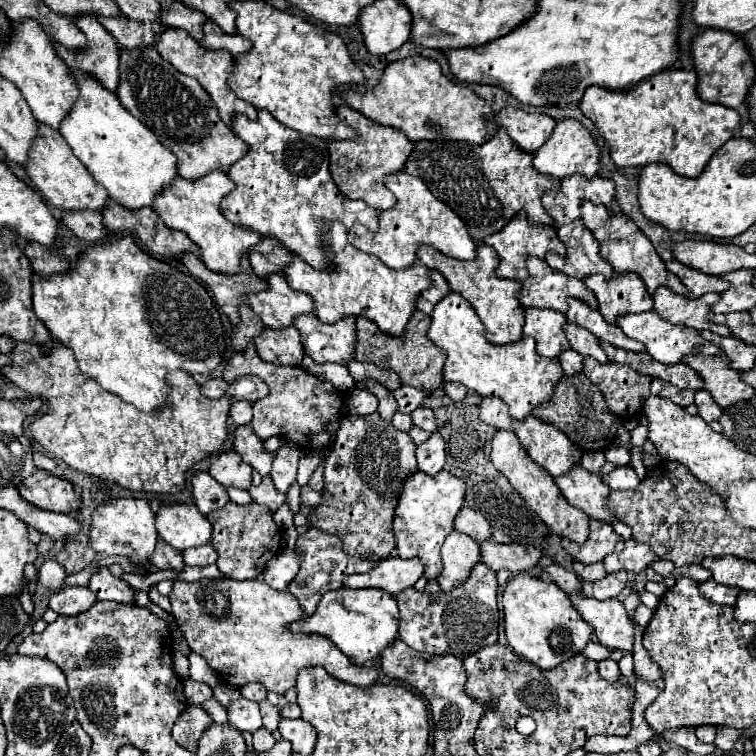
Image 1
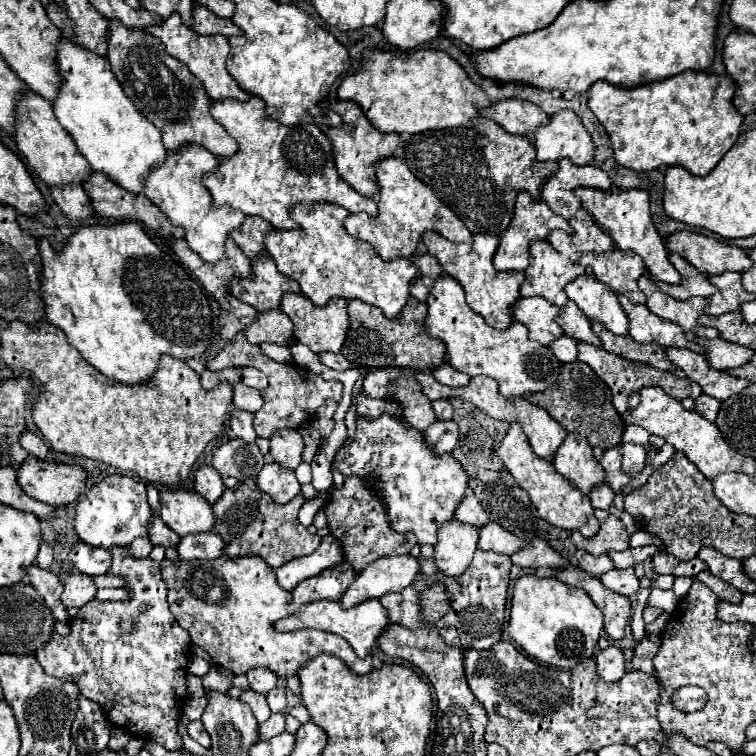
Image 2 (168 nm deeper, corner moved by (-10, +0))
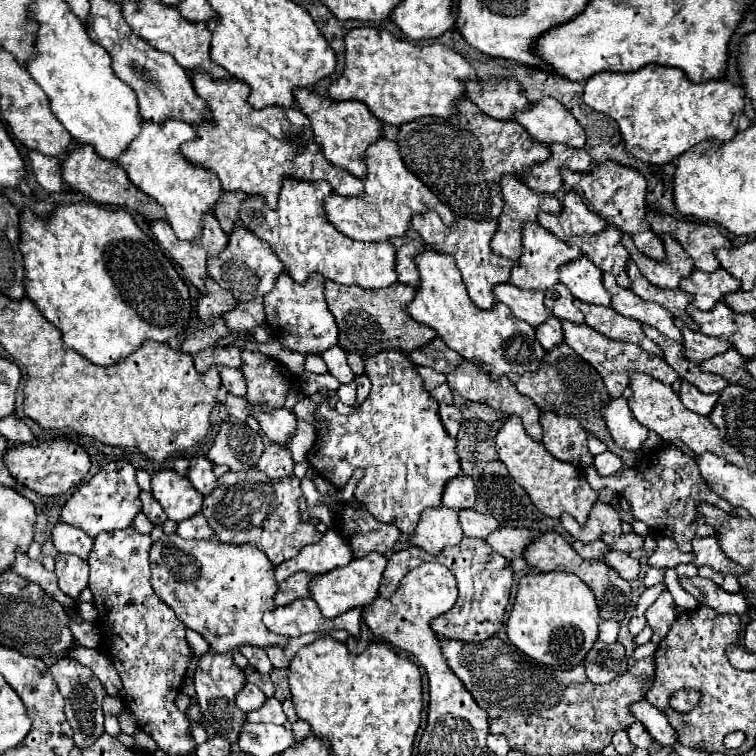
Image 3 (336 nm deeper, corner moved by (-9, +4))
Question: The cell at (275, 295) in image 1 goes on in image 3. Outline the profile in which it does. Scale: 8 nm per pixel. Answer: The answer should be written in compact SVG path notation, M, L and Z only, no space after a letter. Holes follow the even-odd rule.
M237 226L233 230L233 234L229 236L229 244L227 248L217 256L211 258L207 264L207 274L225 290L229 290L237 300L245 302L251 300L255 296L265 296L273 290L273 284L277 282L279 274L283 274L283 262L277 260L277 256L273 254L273 250L269 248L269 244L265 240L259 240L257 236L253 236L247 228Z

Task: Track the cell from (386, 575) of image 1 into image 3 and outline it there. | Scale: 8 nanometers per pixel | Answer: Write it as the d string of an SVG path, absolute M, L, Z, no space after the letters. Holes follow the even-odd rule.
M371 552L365 558L351 560L343 568L335 568L331 572L317 576L317 580L311 582L311 598L319 604L323 616L327 616L327 618L335 618L357 606L363 608L379 596L379 586L381 586L385 568L387 568L387 558L379 552Z

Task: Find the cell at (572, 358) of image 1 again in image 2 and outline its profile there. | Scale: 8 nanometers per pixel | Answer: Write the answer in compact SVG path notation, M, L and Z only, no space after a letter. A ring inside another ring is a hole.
M562 334L560 338L552 340L552 344L548 346L552 350L552 354L560 360L560 362L574 362L576 360L576 340L572 340L570 336Z

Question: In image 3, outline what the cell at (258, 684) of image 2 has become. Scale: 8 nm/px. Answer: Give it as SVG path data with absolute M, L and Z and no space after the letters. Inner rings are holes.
M245 646L243 648L243 656L249 660L249 666L253 666L255 670L259 670L261 674L269 674L273 670L267 654L255 646Z

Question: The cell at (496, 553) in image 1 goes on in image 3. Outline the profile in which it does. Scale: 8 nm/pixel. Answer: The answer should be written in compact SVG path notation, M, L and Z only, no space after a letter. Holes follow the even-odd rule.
M463 510L463 512L459 512L459 520L463 524L465 536L469 536L469 538L487 540L487 536L491 532L495 532L495 530L501 528L501 524L493 516L481 514L477 510Z

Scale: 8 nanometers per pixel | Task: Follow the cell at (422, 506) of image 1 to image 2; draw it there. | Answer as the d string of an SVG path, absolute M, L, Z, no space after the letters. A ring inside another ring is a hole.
M388 412L378 418L356 416L356 438L346 438L346 442L338 448L332 470L342 472L344 476L358 476L362 480L368 480L370 488L376 492L376 496L386 508L388 524L396 532L412 532L418 538L418 544L436 544L436 528L442 522L454 518L456 504L460 504L468 486L466 472L452 454L432 452L432 448L424 440L424 432L412 426L404 426L394 414Z

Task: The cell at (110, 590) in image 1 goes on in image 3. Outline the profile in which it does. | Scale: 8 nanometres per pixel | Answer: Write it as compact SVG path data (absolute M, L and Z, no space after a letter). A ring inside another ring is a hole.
M59 522L53 528L53 544L59 550L59 554L75 554L83 560L87 560L93 548L93 540L87 534L83 534L83 530L63 522Z

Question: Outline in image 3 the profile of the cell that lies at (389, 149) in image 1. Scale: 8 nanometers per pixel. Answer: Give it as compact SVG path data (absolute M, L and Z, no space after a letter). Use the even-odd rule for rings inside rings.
M305 88L295 90L295 100L297 100L301 112L307 114L307 118L311 120L311 128L313 128L315 140L319 142L319 146L323 150L323 156L331 164L335 164L363 180L367 176L365 152L371 146L371 142L375 142L383 136L383 124L375 116L371 116L371 112L367 110L367 106L363 102L357 102L357 100L337 102L337 100L331 100L329 96L319 96L313 90L305 90Z

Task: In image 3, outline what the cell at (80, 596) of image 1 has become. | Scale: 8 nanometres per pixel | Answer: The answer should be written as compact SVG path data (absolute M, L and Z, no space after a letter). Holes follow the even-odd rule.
M57 556L55 574L59 578L59 588L73 600L77 600L81 590L87 588L89 568L87 562L79 560L77 556Z

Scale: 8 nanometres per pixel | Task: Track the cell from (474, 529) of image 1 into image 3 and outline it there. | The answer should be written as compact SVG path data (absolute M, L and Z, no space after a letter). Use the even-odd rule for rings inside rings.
M457 476L447 482L443 492L443 506L453 510L475 508L475 484L469 476Z

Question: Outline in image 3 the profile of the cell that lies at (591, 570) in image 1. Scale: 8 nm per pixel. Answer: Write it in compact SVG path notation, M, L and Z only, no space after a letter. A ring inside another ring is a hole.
M595 540L589 544L583 542L573 542L573 548L577 554L581 554L585 560L601 560L603 554L609 550L609 546L603 540Z

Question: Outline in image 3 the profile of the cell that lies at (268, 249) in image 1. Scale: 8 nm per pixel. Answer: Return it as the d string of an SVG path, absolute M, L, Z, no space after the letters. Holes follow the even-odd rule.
M223 192L221 196L221 204L215 210L215 218L219 220L221 228L231 234L235 230L235 226L241 226L241 218L239 218L239 208L241 208L241 198L247 198L247 194L239 192L239 194L231 194L231 192Z

